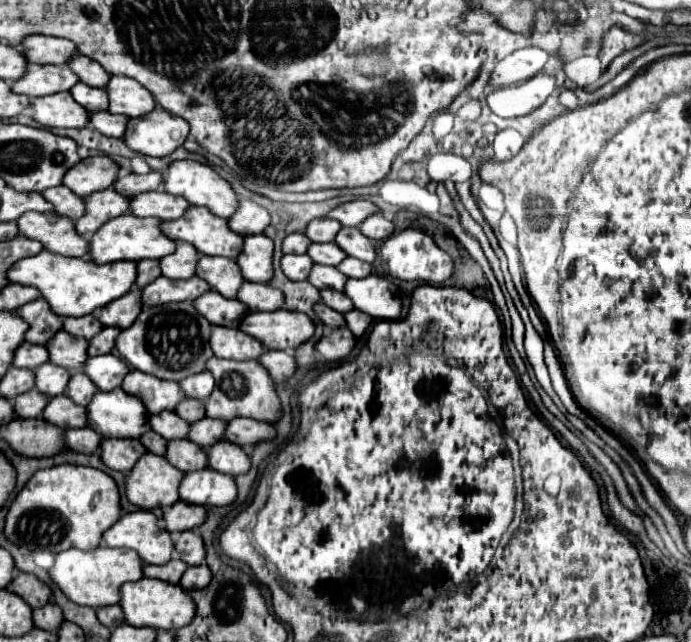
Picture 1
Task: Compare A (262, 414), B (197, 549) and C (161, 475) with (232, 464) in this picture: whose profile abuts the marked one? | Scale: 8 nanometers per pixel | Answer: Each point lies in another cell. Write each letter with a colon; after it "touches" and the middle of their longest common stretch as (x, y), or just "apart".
A: apart
B: apart
C: apart

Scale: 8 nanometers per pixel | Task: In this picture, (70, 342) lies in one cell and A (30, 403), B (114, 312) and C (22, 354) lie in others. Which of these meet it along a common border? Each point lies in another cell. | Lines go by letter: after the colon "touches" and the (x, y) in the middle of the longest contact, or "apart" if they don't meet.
A: apart
B: apart
C: touches (48, 352)

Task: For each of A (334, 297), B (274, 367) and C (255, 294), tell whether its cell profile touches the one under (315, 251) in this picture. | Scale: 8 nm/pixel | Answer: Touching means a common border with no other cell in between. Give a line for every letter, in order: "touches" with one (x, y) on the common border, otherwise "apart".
A: apart
B: apart
C: apart

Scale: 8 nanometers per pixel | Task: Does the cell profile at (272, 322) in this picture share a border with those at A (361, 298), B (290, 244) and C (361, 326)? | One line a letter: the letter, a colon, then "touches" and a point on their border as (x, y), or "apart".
A: apart
B: apart
C: apart

